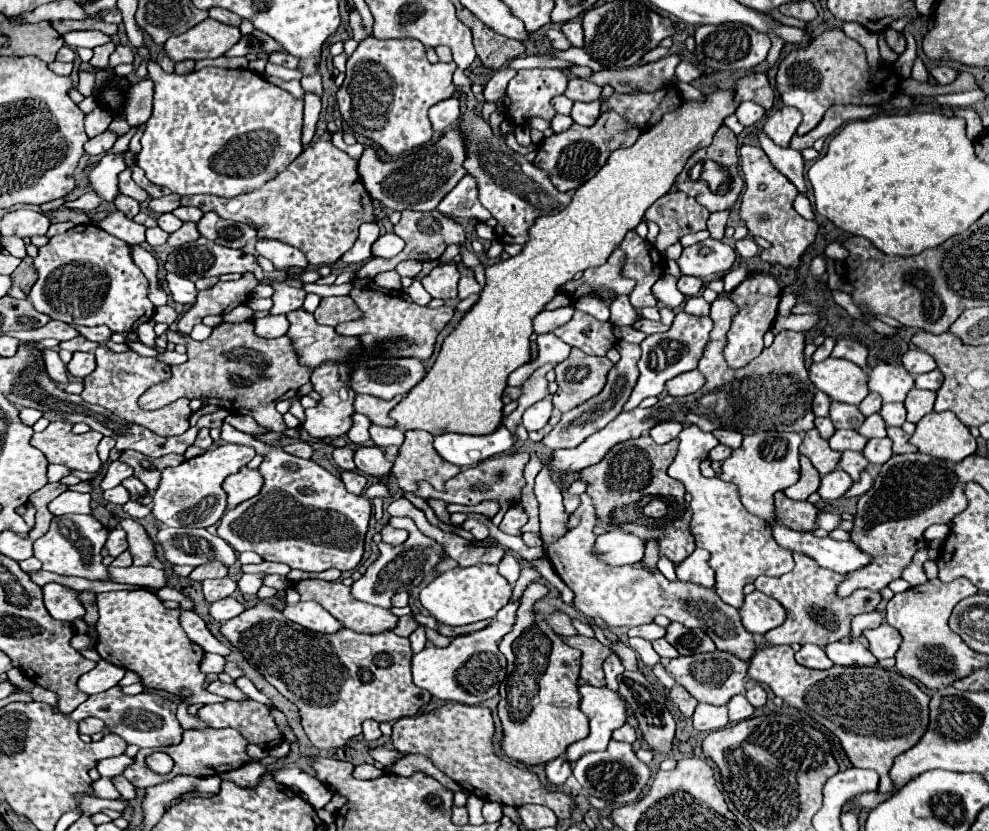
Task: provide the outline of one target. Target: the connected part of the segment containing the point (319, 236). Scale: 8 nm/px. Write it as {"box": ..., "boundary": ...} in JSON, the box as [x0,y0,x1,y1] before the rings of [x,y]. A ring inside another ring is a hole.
{"box":[181,139,373,265],"boundary":[[[315,139],[285,171],[281,171],[275,179],[267,181],[263,187],[237,195],[235,199],[223,199],[215,195],[193,195],[181,197],[181,205],[199,207],[201,211],[215,211],[223,219],[233,219],[239,223],[247,223],[257,231],[257,239],[277,239],[287,245],[301,249],[311,265],[333,265],[339,257],[351,249],[359,235],[361,223],[373,223],[373,199],[367,195],[367,189],[361,183],[357,173],[357,159],[349,157],[345,151],[337,149],[331,139]]]}

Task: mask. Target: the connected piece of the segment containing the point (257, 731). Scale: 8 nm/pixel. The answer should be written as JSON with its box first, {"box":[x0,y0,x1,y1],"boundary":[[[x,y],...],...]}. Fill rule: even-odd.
{"box":[199,701,283,749],"boundary":[[[223,701],[215,705],[205,705],[199,709],[199,719],[213,729],[233,727],[249,743],[263,745],[267,749],[283,741],[279,727],[271,715],[271,709],[257,701]]]}

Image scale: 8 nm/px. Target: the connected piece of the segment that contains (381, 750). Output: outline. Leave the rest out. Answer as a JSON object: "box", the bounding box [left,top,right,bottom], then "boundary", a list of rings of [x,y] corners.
{"box":[369,747,401,767],"boundary":[[[373,747],[371,751],[369,751],[369,755],[373,757],[373,761],[377,761],[377,763],[381,763],[383,767],[387,767],[389,763],[393,763],[393,761],[397,761],[401,755],[399,753],[393,753],[395,749],[389,749],[389,747]]]}

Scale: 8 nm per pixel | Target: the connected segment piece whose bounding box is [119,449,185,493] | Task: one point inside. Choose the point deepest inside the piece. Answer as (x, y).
(148, 469)

